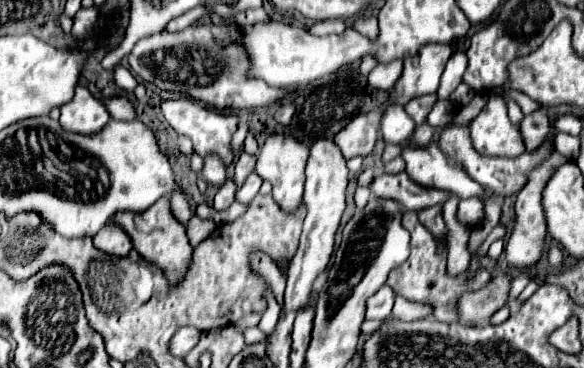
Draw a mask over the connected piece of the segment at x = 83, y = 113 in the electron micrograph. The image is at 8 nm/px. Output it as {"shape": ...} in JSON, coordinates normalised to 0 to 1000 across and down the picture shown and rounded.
{"shape":[[[137,228],[127,245],[127,266],[103,293],[103,342],[116,359],[161,364],[178,348],[185,326],[185,299]]]}

